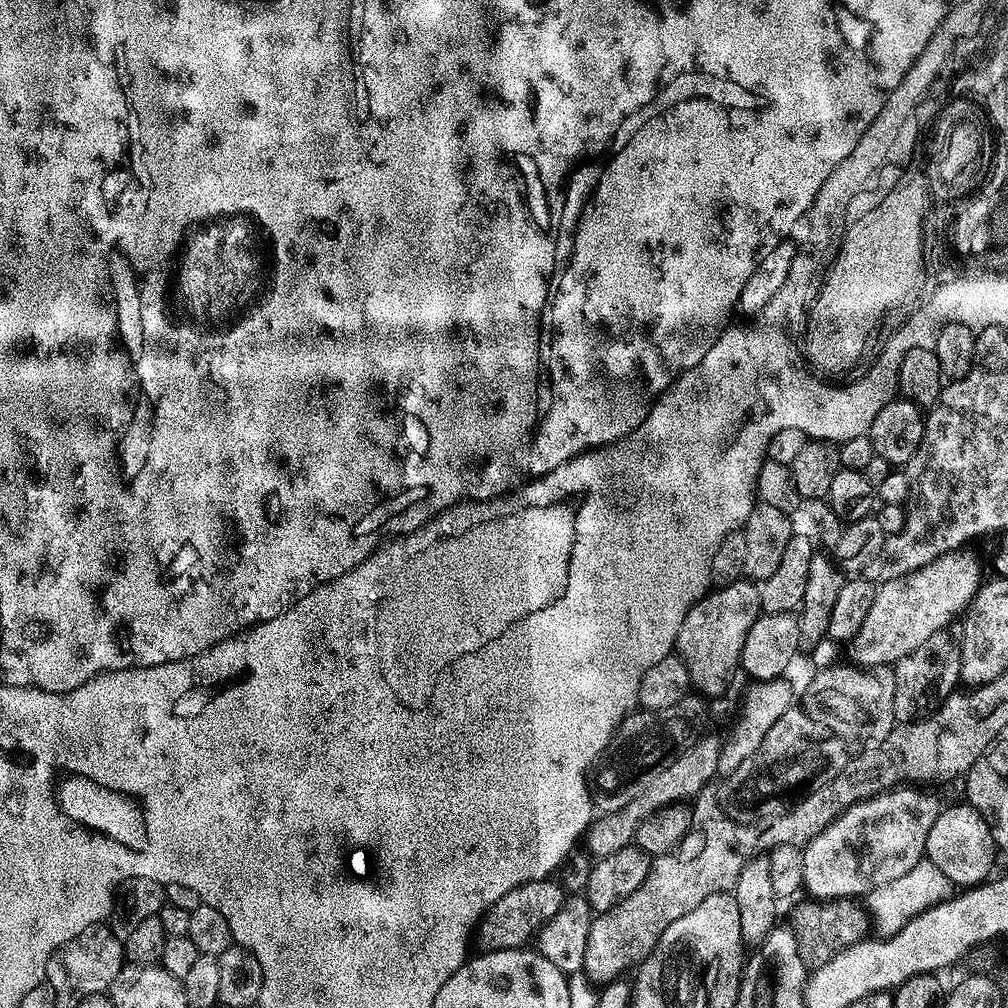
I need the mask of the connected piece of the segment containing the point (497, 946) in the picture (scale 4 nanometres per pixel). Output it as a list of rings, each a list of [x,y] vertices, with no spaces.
[[[552,878],[535,880],[510,890],[510,894],[504,894],[498,902],[494,902],[494,906],[490,906],[488,913],[480,920],[479,947],[485,952],[525,947],[539,933],[541,926],[550,918],[554,918],[558,910],[562,910],[565,899],[566,893],[562,884]]]

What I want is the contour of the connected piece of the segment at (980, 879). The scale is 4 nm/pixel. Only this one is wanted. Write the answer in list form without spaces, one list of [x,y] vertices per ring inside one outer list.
[[[967,802],[952,804],[938,814],[934,826],[930,826],[930,838],[926,838],[926,859],[934,862],[954,886],[975,886],[985,883],[993,875],[998,849],[988,823]]]

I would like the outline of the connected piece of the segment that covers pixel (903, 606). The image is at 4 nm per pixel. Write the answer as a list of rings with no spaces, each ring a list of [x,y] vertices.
[[[957,551],[948,552],[918,571],[879,585],[874,603],[862,622],[862,630],[847,645],[853,665],[862,668],[894,666],[910,650],[918,650],[930,634],[945,631],[952,619],[959,617],[972,603],[982,577],[978,569]]]

